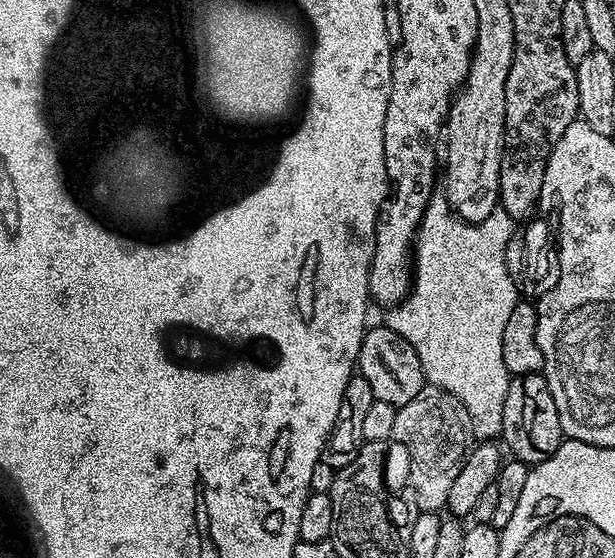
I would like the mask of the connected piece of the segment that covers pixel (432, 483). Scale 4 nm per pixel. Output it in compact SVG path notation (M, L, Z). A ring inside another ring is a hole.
M426 384L415 400L397 407L392 441L402 442L409 453L409 482L413 485L412 501L415 506L417 501L416 509L421 512L444 511L447 492L451 492L451 484L463 468L471 442L467 433L467 415L459 400L446 390Z

